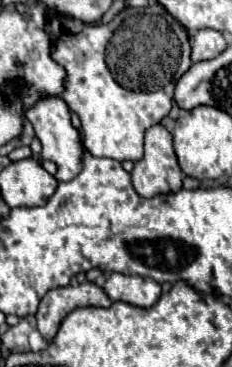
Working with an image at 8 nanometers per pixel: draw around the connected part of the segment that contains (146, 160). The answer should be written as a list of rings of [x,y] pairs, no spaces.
[[[159,123],[145,133],[145,155],[131,171],[131,181],[141,197],[179,191],[183,185],[183,171],[179,169],[173,151],[171,133]]]

